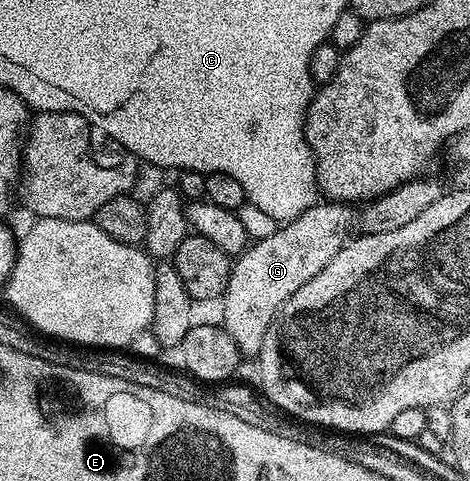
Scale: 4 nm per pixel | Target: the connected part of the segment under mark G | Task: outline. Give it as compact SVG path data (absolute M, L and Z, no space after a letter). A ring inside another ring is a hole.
M319 201L308 208L308 212L279 225L272 236L264 236L247 245L233 259L230 279L220 299L220 325L231 334L243 355L256 356L261 352L264 336L268 336L268 328L278 317L282 304L300 292L300 288L304 288L304 284L308 284L308 280L323 270L328 260L346 245L350 225L356 222L356 214L350 210L353 209L349 205L340 202Z

